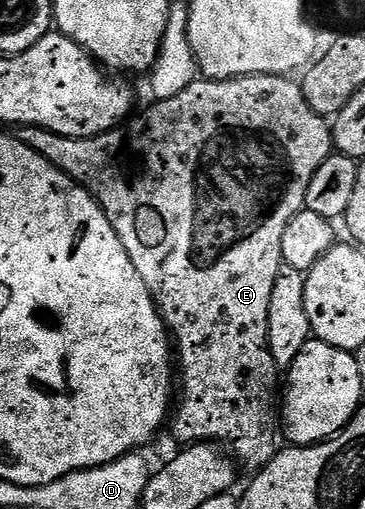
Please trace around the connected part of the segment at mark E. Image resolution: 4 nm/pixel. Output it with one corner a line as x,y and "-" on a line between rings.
238,76
232,80
208,80
206,78
196,78
194,82
185,90
181,90
181,94
177,94
173,98
165,98
164,100
155,100
152,108
147,108
143,113
132,115
130,119
119,125
118,128
111,129
110,132
102,132
100,136
82,136
81,138
73,138
72,136
62,136
56,132
50,132
44,128
24,128
20,127
17,132
17,139
22,144
29,146
37,154
41,154
52,164
53,167
61,169
70,180
76,180
80,186
89,193
94,200
103,207
103,212
109,218
109,222
113,226
113,230
117,234
117,238
121,238
121,246
125,246
125,250
129,254
129,258
133,262
133,266
137,266
137,274
141,274
141,282
145,282
145,286
151,291
151,297
155,299
155,305
159,308
159,313
163,315
163,320
167,323
167,331
173,337
174,343
177,345
177,368
183,371
183,401
176,403
173,408
173,415
169,420
169,429
180,440
180,445
190,446
193,444
201,444
204,442
220,442
219,440
227,440
225,445
226,451
240,465
243,464
250,470
258,470
264,468
267,463
275,456
277,445
275,445
275,434
280,431
280,409
277,405
281,400
280,384
281,372
275,366
275,359
269,350
269,338
267,337
267,327
269,326
269,302
273,298
273,282
277,282
277,270
283,267
283,255
281,254
281,238
285,234
285,226
289,226
289,222
293,222
293,218
298,212
304,211
305,194
309,190
309,182
313,182
313,174
317,174
317,170
321,166
321,162
328,160
333,154
333,128
324,117
319,116
311,109
309,102
305,102
305,94
302,87
298,83
295,84
294,79
287,76

